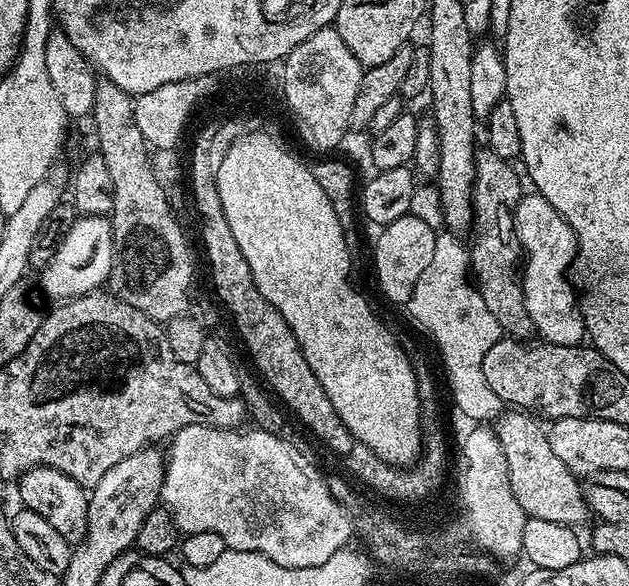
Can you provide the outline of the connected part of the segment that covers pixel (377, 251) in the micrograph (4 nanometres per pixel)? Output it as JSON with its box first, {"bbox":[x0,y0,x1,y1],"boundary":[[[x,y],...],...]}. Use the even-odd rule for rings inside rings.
{"bbox":[372,212,437,304],"boundary":[[[410,212],[390,224],[386,224],[379,231],[376,247],[372,250],[372,266],[376,269],[376,282],[380,290],[392,302],[406,304],[414,292],[414,284],[422,272],[426,272],[434,256],[434,240],[437,231],[424,218],[419,218],[416,212]]]}

